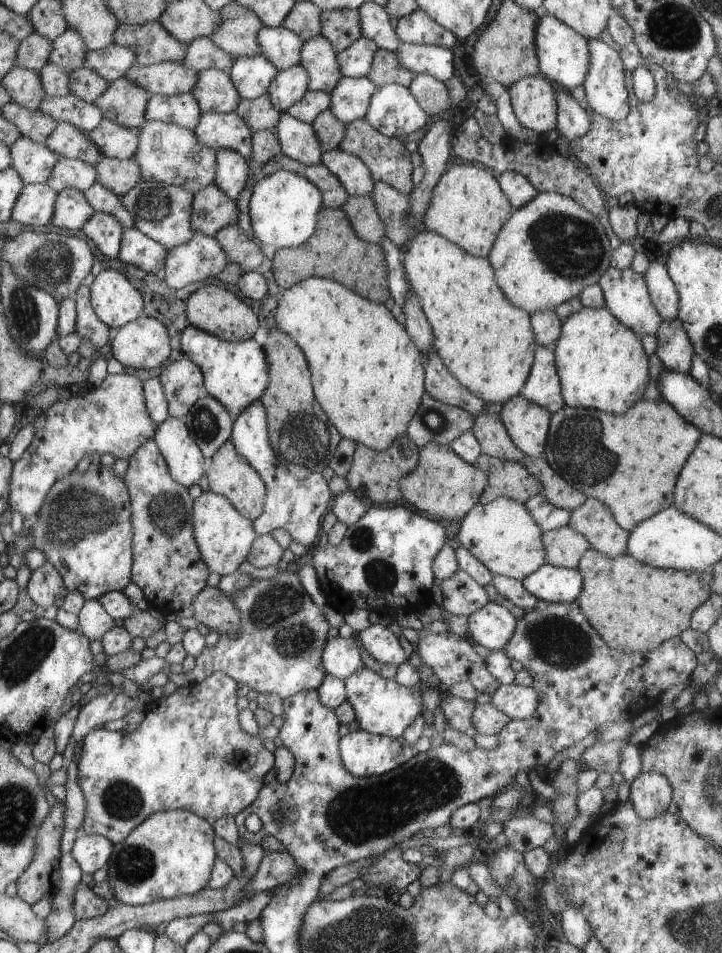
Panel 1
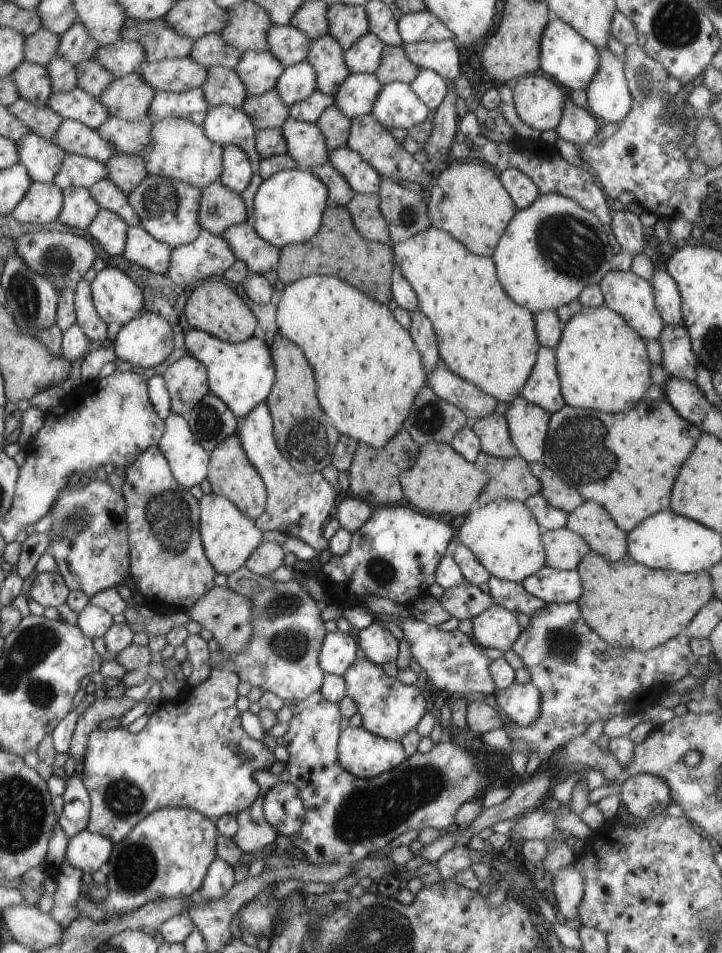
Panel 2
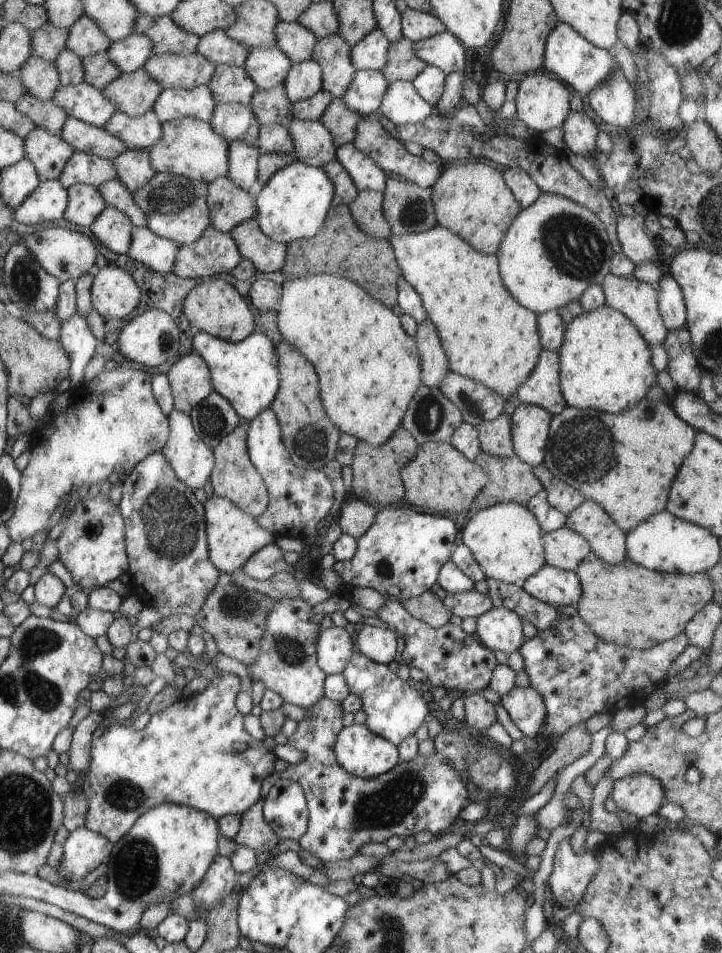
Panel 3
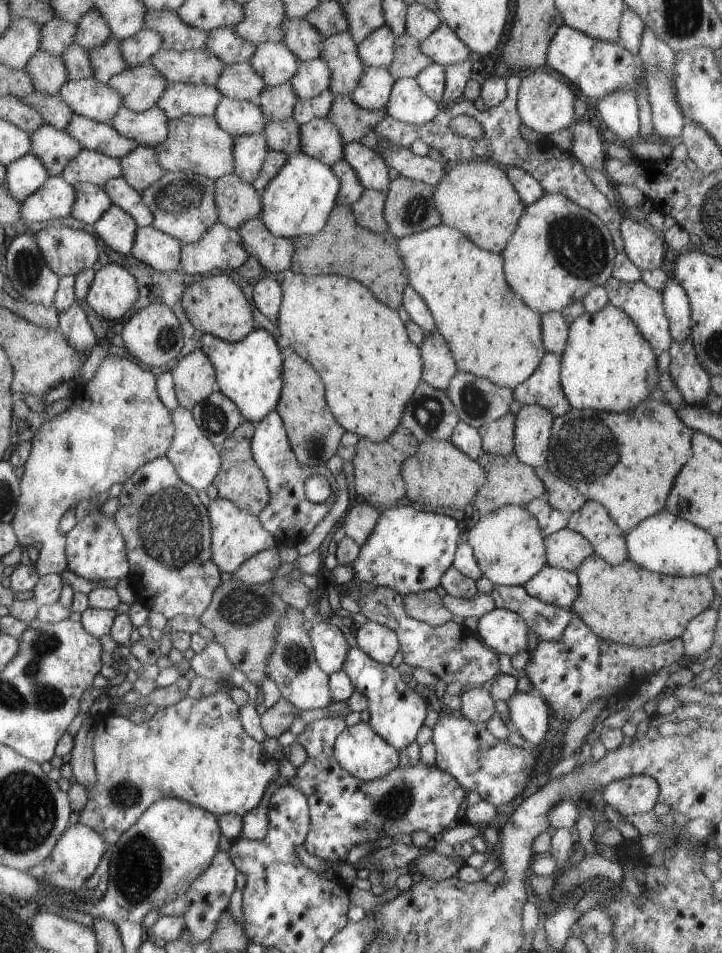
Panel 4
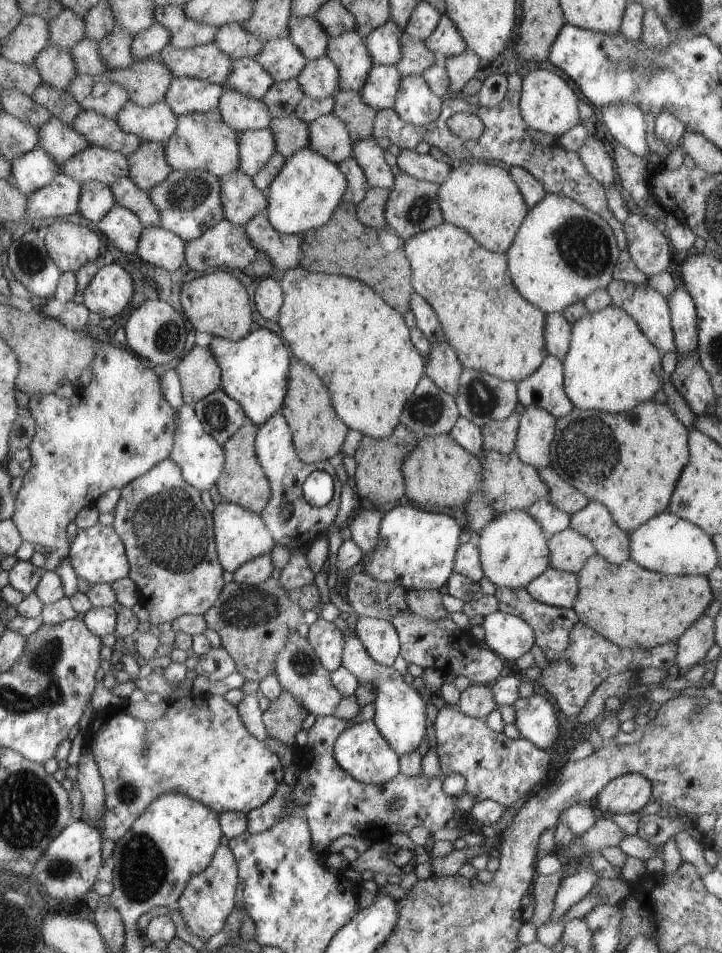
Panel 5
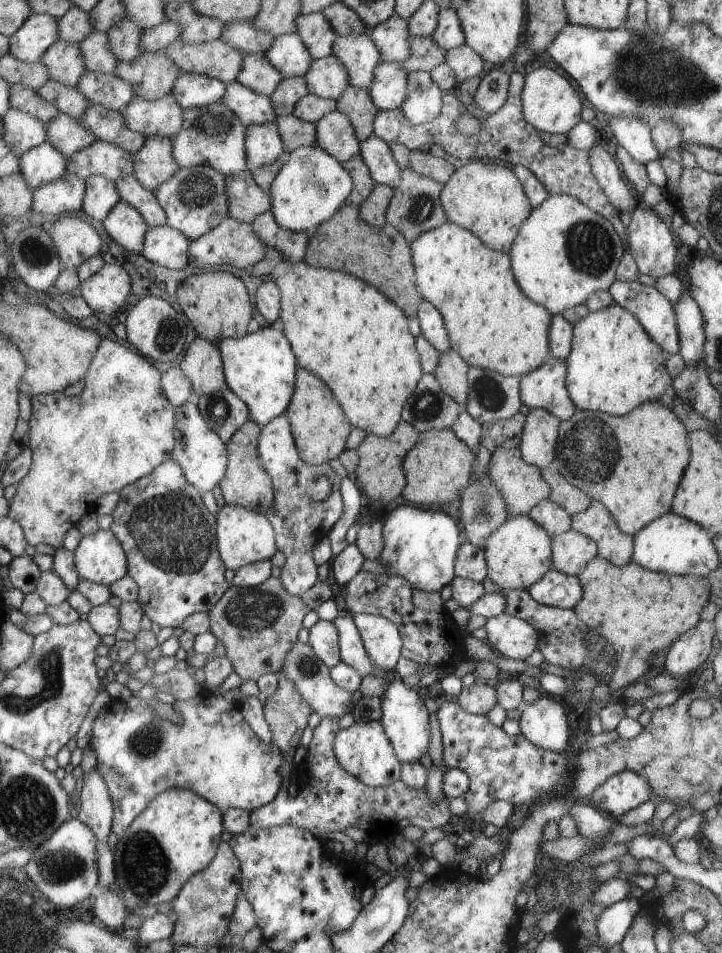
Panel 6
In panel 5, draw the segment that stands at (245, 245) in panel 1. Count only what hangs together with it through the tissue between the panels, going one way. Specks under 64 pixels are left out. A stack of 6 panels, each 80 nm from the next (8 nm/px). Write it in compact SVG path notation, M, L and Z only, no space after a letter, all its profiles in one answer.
M267 210L256 214L245 226L248 240L252 240L254 248L264 252L265 256L276 268L288 271L300 264L302 252L302 236L281 234L272 228L268 220Z

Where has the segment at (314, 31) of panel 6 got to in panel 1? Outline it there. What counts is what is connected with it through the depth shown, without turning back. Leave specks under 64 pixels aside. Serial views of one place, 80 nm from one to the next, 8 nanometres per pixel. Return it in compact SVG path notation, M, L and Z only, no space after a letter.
M262 27L257 34L260 52L281 71L300 62L301 36L280 27Z

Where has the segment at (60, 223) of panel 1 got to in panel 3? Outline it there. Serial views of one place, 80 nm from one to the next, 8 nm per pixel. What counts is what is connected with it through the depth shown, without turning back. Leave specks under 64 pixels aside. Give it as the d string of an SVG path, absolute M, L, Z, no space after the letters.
M74 184L68 189L68 208L63 218L72 224L90 227L107 207L97 187Z

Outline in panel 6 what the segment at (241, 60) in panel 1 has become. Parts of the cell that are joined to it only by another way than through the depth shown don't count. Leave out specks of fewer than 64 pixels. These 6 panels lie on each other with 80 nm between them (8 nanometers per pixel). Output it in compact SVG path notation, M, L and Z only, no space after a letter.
M297 33L276 37L265 56L284 78L305 76L314 62L312 54Z

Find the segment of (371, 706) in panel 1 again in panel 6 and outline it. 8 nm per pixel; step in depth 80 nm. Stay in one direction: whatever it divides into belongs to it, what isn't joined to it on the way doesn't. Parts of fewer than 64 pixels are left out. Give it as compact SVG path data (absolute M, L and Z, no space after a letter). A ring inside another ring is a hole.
M338 615L333 623L339 632L339 653L342 663L357 670L363 678L369 675L386 674L368 656L352 615L347 618ZM394 675L381 697L380 724L383 725L384 733L390 745L394 748L396 757L400 763L417 762L429 750L431 732L429 728L430 714L426 709L425 702L418 696L417 690L403 684L403 680Z

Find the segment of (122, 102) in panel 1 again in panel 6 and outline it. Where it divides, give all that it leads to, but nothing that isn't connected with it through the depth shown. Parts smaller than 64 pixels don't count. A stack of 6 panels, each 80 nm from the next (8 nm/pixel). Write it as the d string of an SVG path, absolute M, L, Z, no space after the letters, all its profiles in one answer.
M162 51L140 53L133 61L118 61L118 66L114 74L132 85L136 97L144 100L158 100L160 96L168 95L172 92L174 82L181 75L178 66L170 60L170 56Z

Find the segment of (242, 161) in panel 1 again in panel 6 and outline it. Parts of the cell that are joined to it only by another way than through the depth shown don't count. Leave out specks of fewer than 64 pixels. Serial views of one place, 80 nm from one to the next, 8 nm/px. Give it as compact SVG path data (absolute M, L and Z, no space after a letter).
M276 122L248 126L246 132L246 156L248 172L284 159L284 142Z

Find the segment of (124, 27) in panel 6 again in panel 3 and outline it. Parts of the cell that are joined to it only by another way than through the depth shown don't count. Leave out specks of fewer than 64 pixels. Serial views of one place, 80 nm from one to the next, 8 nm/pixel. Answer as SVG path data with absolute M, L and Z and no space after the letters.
M108 50L86 56L82 59L82 68L84 68L83 82L92 84L102 91L122 73L116 64L112 64L112 60L108 60Z

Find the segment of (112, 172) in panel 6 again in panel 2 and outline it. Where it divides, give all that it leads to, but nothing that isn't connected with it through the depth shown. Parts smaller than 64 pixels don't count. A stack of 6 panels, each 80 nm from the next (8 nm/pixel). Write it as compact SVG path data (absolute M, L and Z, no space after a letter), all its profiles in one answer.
M66 155L60 170L53 176L53 182L63 191L68 187L89 189L96 181L106 179L108 169L104 163L78 156Z

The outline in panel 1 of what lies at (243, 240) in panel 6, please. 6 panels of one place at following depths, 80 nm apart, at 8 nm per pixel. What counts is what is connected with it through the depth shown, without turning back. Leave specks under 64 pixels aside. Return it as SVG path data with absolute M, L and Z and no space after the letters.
M195 232L183 245L167 250L162 271L158 274L171 288L182 288L192 282L203 282L216 276L228 262L220 243L201 232Z

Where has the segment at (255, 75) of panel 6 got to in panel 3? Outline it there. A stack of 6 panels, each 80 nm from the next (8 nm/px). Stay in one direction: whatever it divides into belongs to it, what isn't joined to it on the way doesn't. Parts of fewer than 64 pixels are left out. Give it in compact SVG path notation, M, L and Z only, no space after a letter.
M218 64L207 84L217 103L249 105L256 92L255 82L242 67Z

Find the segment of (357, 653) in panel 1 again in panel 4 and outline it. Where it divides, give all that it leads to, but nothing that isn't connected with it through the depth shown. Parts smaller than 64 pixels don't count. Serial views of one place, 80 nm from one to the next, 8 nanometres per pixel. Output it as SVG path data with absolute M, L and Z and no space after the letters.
M320 620L308 631L308 636L320 669L328 675L342 670L350 650L342 630L326 620Z

